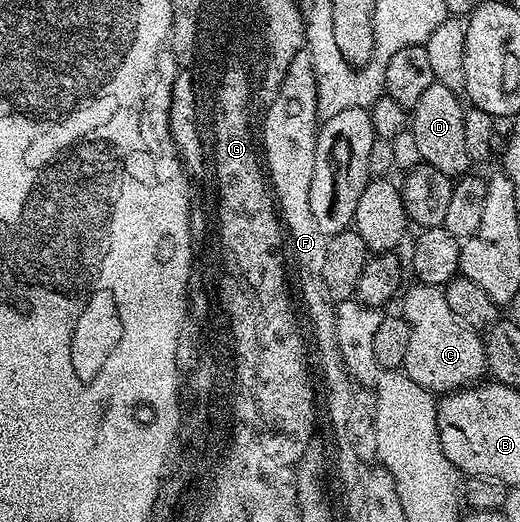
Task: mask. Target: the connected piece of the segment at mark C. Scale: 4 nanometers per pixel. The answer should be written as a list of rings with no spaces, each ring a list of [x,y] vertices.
[[[409,286],[405,290],[404,310],[402,316],[409,325],[409,348],[406,349],[403,370],[418,385],[433,393],[451,393],[465,387],[471,387],[477,381],[483,380],[486,375],[487,357],[484,352],[485,340],[467,323],[460,322],[458,317],[446,305],[446,297],[439,286]]]

